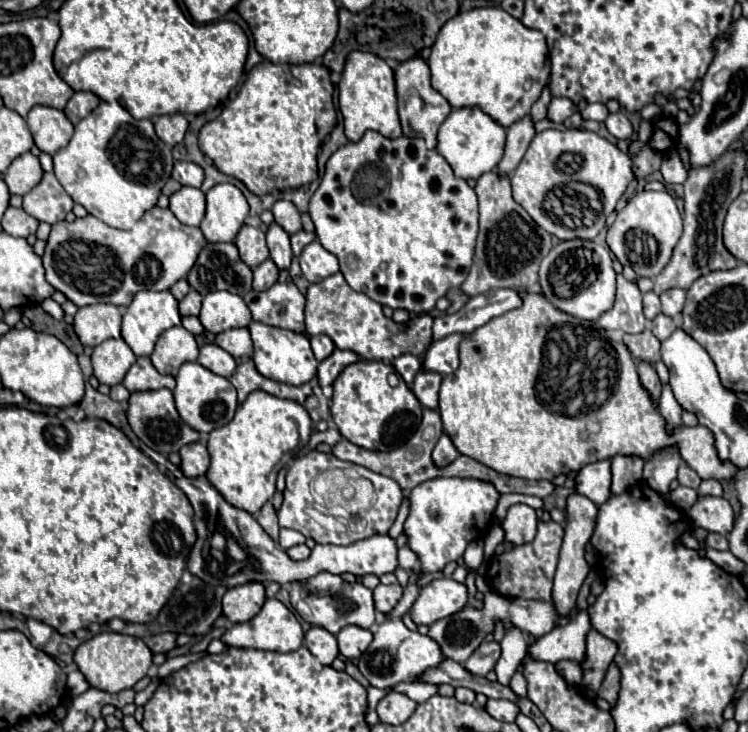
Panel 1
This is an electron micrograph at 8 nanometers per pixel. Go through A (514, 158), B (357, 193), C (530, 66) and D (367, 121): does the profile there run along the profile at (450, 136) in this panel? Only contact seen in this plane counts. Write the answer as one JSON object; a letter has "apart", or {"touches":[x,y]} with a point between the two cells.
{"A":{"touches":[503,150]},"B":{"touches":[449,165]},"C":{"touches":[484,112]},"D":"apart"}

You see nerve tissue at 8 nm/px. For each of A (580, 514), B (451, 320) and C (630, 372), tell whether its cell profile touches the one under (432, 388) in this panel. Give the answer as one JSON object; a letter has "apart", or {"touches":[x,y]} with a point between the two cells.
{"A":"apart","B":"apart","C":{"touches":[438,392]}}

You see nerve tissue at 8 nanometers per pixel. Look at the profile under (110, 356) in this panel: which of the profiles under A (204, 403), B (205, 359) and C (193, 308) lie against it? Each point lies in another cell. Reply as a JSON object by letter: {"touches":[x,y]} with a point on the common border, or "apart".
{"A":"apart","B":"apart","C":"apart"}

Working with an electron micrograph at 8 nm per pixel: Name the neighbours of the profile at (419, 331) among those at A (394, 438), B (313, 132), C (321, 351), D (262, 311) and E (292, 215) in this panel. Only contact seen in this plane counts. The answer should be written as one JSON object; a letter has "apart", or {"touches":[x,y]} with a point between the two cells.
{"A":{"touches":[376,359]},"B":"apart","C":{"touches":[325,335]},"D":{"touches":[304,314]},"E":"apart"}

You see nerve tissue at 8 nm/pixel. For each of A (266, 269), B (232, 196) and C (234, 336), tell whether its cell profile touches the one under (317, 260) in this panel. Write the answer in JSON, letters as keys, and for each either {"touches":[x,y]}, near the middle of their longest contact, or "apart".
{"A":"apart","B":"apart","C":"apart"}

